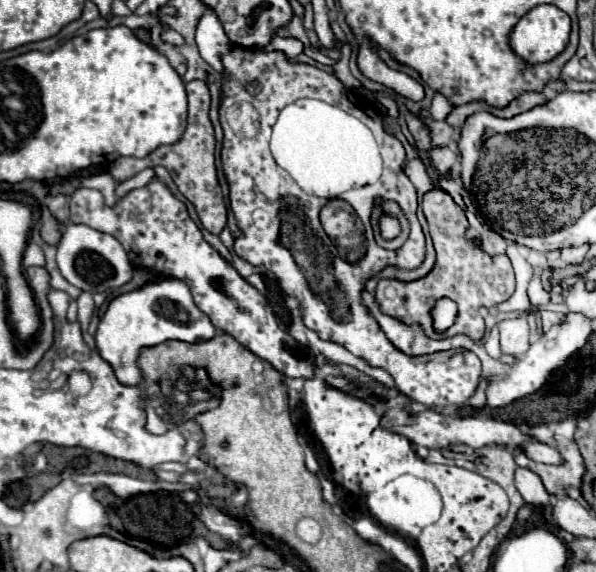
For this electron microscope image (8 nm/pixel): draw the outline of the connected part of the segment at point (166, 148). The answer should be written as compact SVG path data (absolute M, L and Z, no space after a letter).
M192 80L186 84L186 92L188 92L188 126L182 134L182 138L176 144L164 144L158 146L156 150L152 150L146 158L116 158L110 166L108 172L112 174L112 178L120 184L132 176L136 176L140 170L148 168L148 166L164 166L174 182L178 184L178 190L194 204L202 226L212 232L212 234L220 234L226 226L226 204L222 198L222 190L218 184L218 176L216 176L216 158L214 158L214 148L216 148L216 140L214 140L214 128L210 124L208 118L208 110L210 110L210 92L206 82L202 80Z

